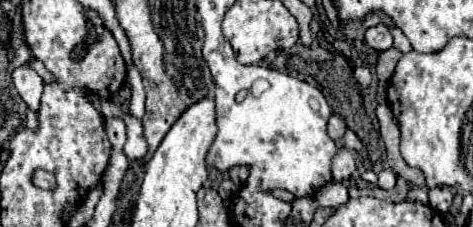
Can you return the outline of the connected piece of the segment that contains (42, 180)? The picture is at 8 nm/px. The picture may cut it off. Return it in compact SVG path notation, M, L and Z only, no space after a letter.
M36 170L34 176L32 176L32 182L34 182L38 188L48 188L48 190L56 188L54 176L52 176L50 172L46 172L46 170Z

